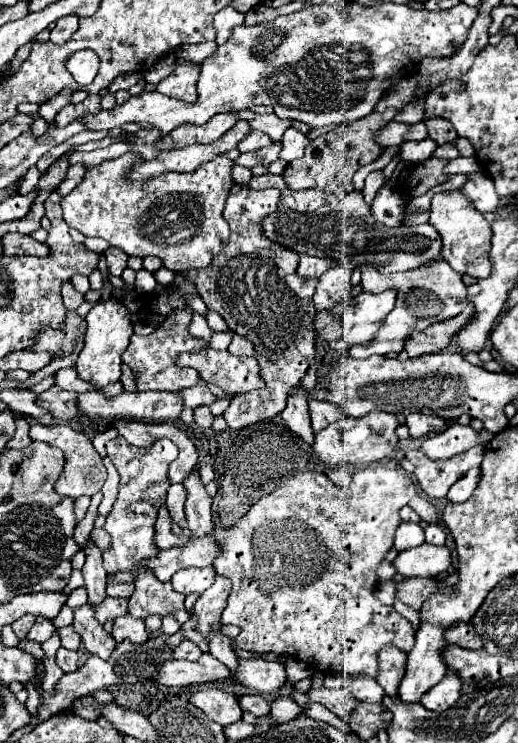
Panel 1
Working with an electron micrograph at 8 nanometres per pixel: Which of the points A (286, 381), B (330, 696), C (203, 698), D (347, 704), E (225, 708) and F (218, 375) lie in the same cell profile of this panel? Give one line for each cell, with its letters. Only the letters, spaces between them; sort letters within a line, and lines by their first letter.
A
B D
C E
F

